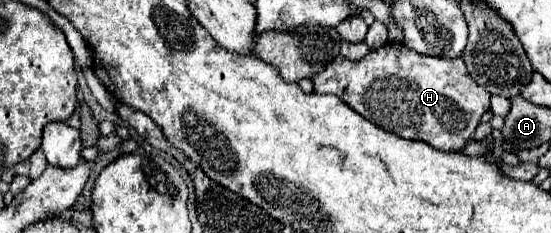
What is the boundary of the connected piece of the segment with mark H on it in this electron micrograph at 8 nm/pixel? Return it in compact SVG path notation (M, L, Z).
M395 42L369 50L369 54L357 62L337 56L311 80L317 94L339 96L347 106L379 128L407 140L423 140L443 152L459 152L473 140L483 112L489 110L491 96L469 76L461 58L419 56L405 44Z

